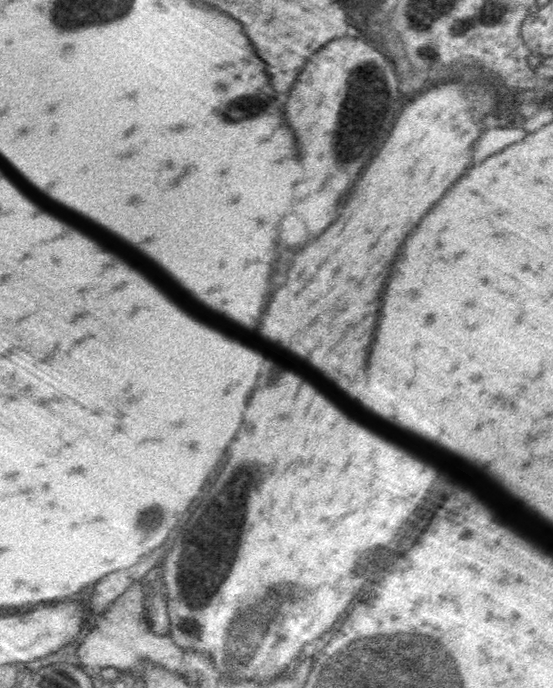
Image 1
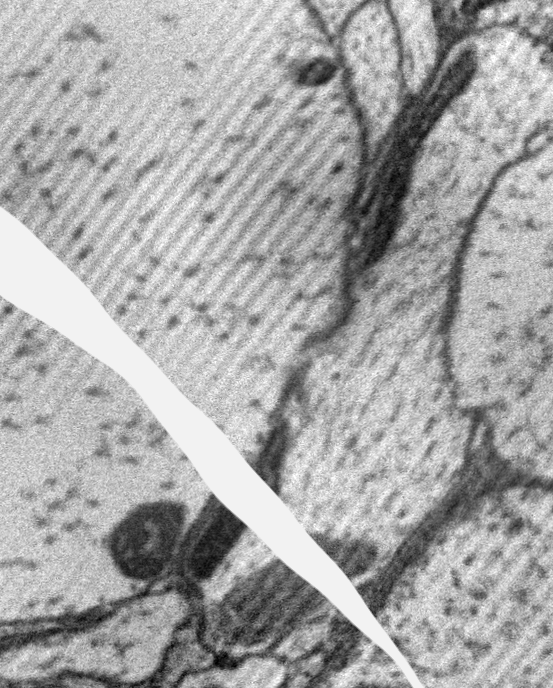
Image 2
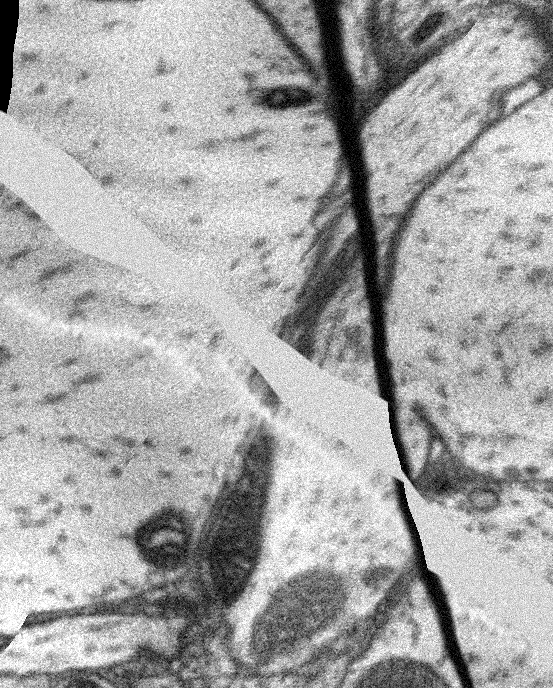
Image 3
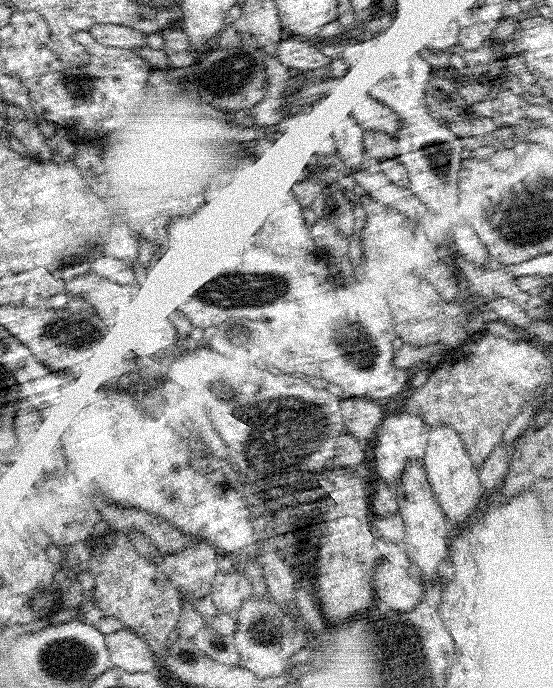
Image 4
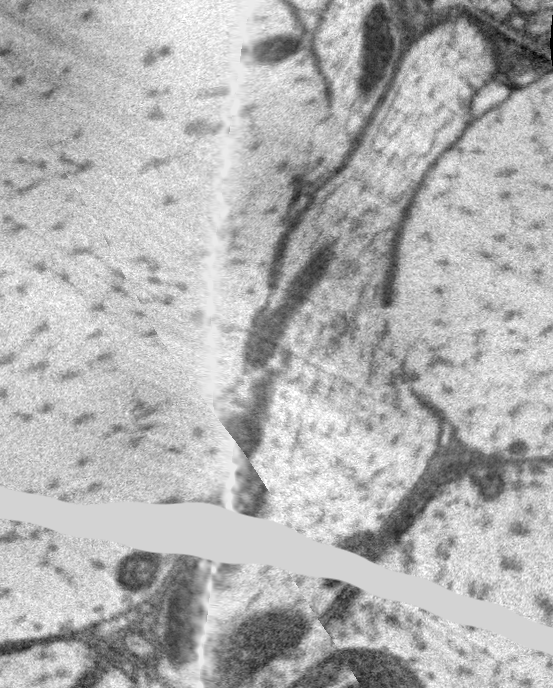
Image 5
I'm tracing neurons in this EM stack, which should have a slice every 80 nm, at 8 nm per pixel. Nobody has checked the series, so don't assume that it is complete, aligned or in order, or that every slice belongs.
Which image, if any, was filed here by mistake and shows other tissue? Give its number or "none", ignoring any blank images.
4

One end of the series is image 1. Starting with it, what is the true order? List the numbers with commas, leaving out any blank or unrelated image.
1, 5, 3, 2

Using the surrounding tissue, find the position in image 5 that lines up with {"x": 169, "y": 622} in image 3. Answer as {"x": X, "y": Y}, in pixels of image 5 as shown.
{"x": 135, "y": 649}

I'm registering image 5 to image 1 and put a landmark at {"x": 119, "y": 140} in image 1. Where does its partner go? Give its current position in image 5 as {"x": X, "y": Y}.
{"x": 130, "y": 102}

